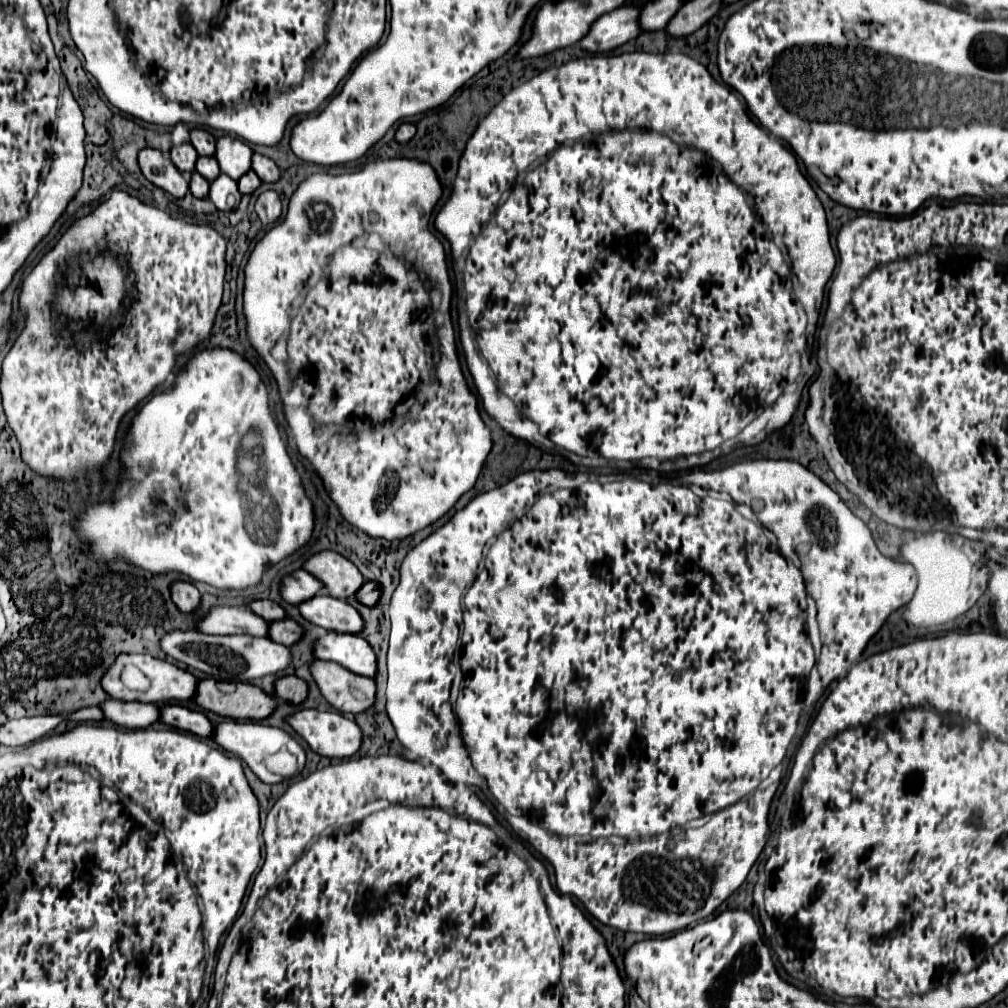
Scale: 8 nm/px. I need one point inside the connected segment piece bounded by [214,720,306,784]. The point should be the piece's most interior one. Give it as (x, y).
(251, 741)

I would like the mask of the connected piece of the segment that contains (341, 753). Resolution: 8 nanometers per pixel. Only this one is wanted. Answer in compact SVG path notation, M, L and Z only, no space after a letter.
M298 710L288 722L320 756L350 758L362 746L360 726L338 712Z

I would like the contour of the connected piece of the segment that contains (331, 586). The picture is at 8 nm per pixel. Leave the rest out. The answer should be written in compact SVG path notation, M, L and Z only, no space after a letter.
M332 550L312 556L304 564L304 568L324 582L326 592L332 598L346 600L354 596L364 584L364 576L360 574L360 570L350 560Z

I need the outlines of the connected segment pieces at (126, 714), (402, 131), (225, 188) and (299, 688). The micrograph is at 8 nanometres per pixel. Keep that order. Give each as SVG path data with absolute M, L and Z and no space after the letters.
M106 700L102 706L104 716L122 728L148 728L160 718L158 704L142 704L142 702L120 702Z
M404 122L404 124L400 124L400 128L396 130L396 140L398 140L398 142L408 142L414 134L416 134L416 126Z
M220 174L210 184L210 200L222 212L236 210L240 204L240 198L242 198L242 194L238 192L238 184L232 178L228 178L226 174Z
M282 676L276 682L276 698L288 704L302 704L308 696L308 684L304 680L300 680L298 676Z

